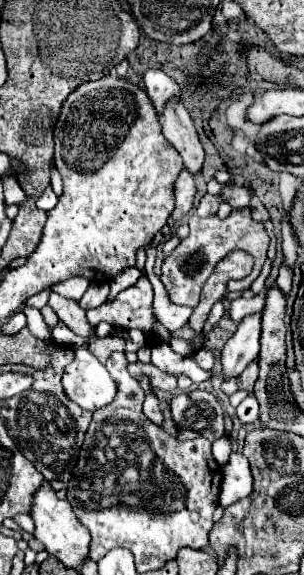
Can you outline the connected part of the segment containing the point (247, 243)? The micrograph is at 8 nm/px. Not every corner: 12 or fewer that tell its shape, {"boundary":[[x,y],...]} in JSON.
{"boundary":[[251,209],[189,217],[165,259],[169,301],[195,307],[203,281],[229,251],[267,261],[269,237]]}

